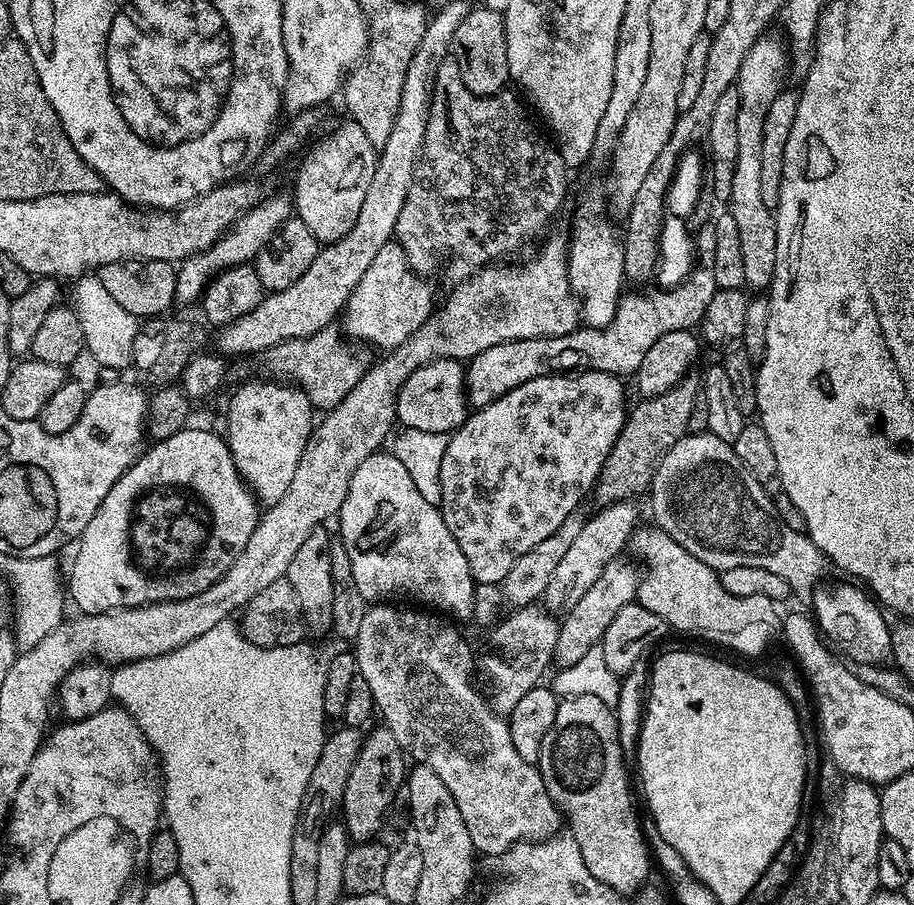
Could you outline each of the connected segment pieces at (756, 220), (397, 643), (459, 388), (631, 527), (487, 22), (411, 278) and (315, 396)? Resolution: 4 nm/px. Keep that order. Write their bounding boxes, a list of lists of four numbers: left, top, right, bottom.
[[726,34,790,290],[354,602,562,858],[396,360,470,434],[542,500,640,614],[450,7,509,96],[342,242,434,350],[262,326,370,410]]

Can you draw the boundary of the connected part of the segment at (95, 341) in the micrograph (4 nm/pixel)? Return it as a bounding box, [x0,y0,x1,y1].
[74,274,138,369]

